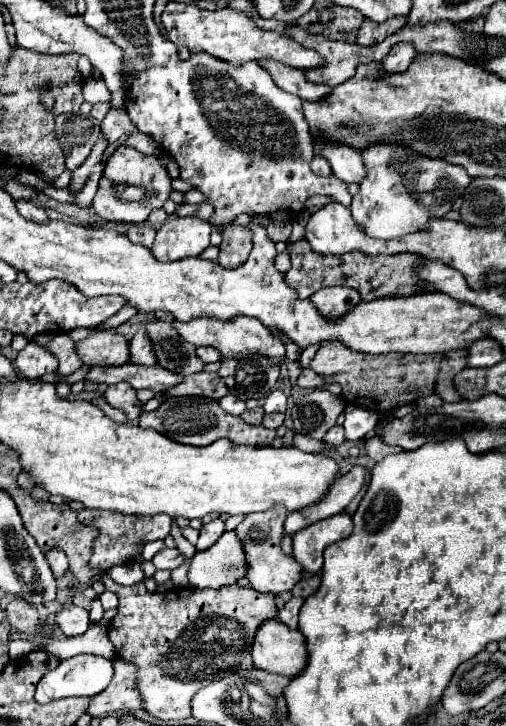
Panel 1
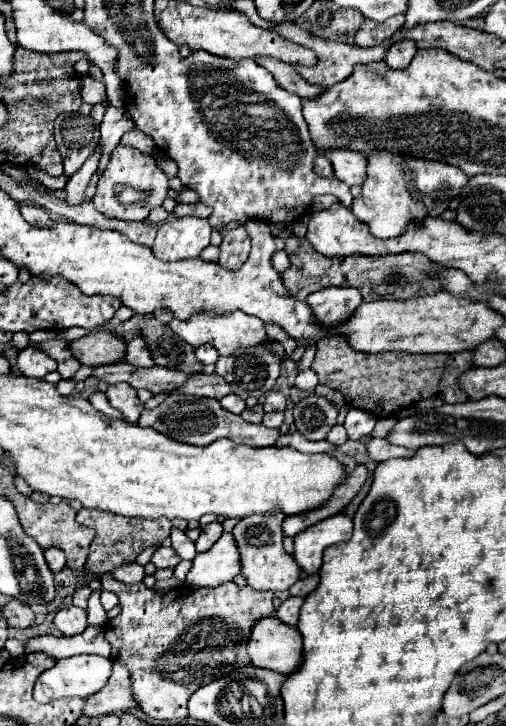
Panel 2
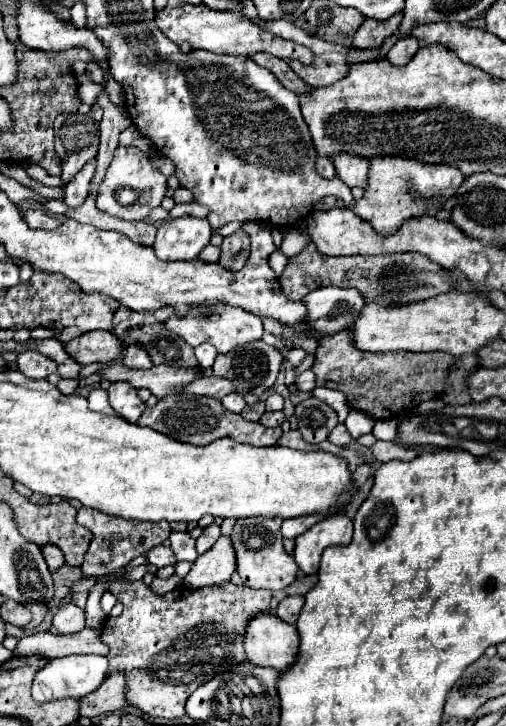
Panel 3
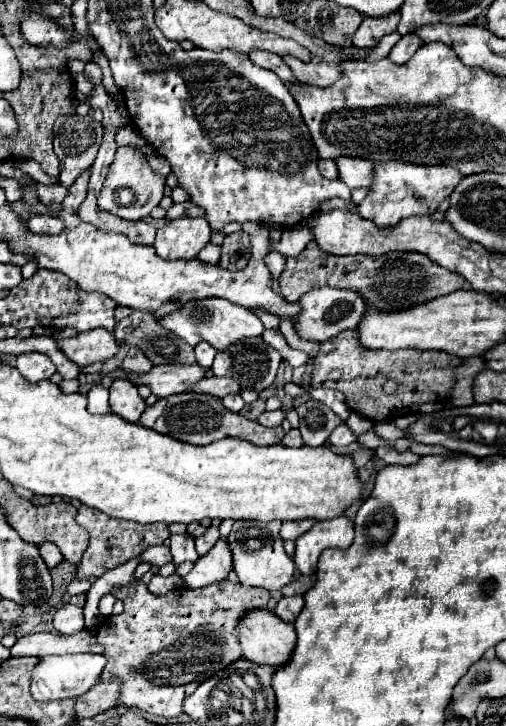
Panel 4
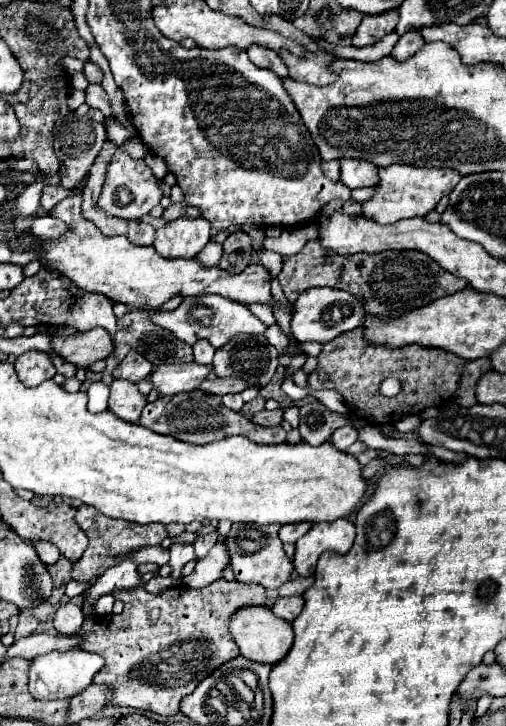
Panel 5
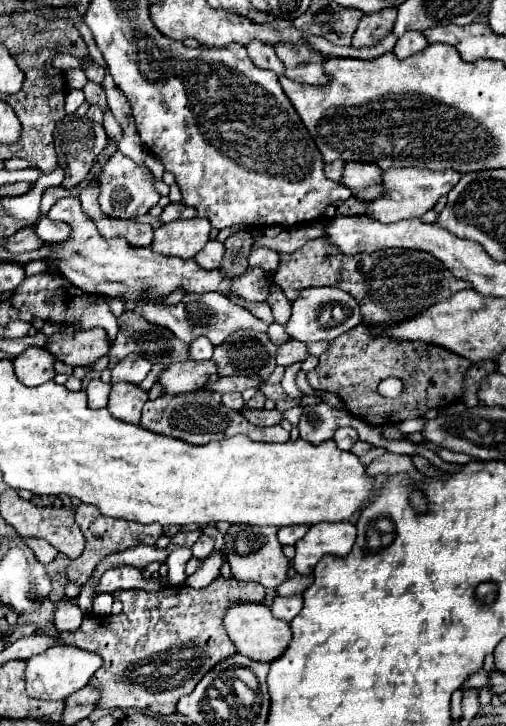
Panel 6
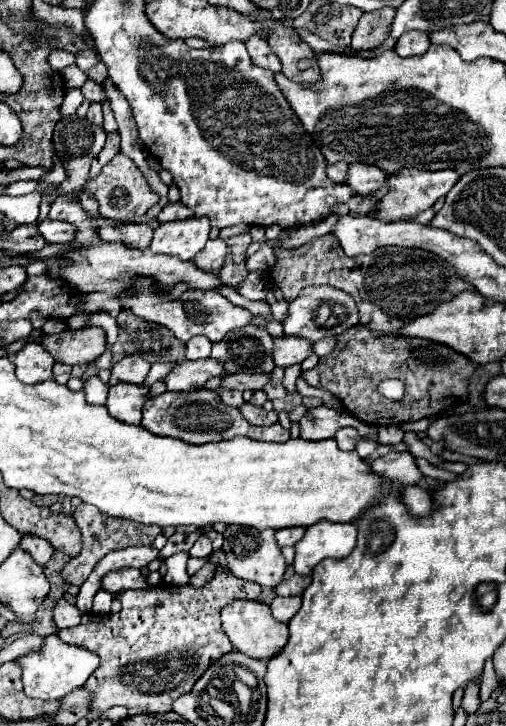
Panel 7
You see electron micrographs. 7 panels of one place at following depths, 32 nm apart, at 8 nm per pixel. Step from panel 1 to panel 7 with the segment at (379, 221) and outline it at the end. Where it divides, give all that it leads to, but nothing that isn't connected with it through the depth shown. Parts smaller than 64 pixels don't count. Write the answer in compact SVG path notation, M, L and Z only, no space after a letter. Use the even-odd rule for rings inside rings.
M406 170L406 172L392 172L386 174L386 184L388 184L388 194L374 206L374 214L378 220L384 222L396 222L402 218L414 218L416 214L432 208L432 204L440 198L446 196L452 186L458 182L460 174L452 170Z

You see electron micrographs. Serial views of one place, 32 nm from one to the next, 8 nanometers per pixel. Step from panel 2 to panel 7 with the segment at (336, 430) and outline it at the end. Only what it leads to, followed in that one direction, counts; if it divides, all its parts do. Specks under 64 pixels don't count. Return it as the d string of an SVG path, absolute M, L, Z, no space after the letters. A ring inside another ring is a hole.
M340 428L340 430L336 432L334 440L338 442L338 448L340 448L340 450L354 450L356 442L360 440L360 436L358 436L358 432L356 432L354 428Z

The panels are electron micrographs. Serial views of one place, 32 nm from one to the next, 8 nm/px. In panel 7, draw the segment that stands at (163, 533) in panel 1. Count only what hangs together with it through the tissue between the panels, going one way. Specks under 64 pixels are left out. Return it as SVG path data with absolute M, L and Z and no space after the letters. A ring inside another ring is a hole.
M80 504L76 508L76 514L74 514L74 520L76 520L76 526L80 528L82 532L82 542L84 542L84 548L82 552L72 558L66 566L64 566L64 580L68 584L74 584L74 586L80 586L84 584L84 580L90 576L92 568L112 550L122 550L122 548L128 548L128 546L146 546L146 544L152 544L156 540L156 536L162 532L160 526L146 526L146 524L136 524L136 522L130 522L130 520L120 520L120 518L110 518L110 516L104 516L102 512L96 512L96 508L92 508L90 504Z

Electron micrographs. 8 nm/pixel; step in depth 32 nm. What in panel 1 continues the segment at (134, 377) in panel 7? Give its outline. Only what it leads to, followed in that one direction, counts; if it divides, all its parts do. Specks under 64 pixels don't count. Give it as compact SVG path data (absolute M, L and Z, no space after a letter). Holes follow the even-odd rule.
M140 328L130 342L130 362L142 366L156 364L156 356L152 352L152 340L148 340L148 332L144 332L144 328Z

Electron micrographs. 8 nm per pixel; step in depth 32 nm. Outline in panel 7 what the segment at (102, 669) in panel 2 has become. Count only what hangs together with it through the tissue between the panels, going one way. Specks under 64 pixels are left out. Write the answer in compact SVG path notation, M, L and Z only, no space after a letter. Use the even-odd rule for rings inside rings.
M58 634L46 636L44 648L40 652L22 656L16 662L22 666L26 696L40 698L40 700L62 700L72 690L82 688L86 680L92 676L92 672L100 666L100 658L94 652L62 642Z

